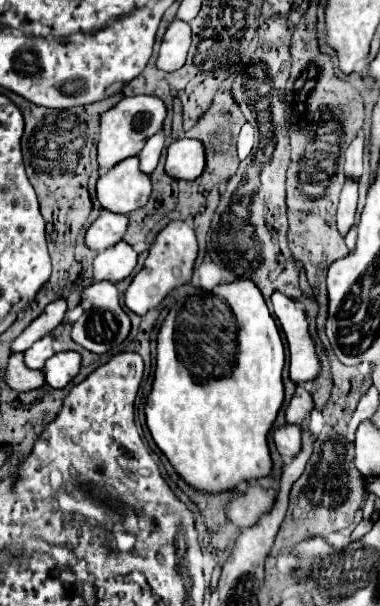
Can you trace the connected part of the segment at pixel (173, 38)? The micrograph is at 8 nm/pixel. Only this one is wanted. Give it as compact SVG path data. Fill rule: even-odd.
M175 18L163 36L157 68L163 72L175 72L177 68L181 68L185 64L189 46L191 46L191 26Z

